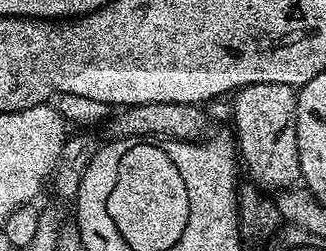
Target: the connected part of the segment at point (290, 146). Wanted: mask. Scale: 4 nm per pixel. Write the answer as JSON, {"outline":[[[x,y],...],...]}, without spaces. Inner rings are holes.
{"outline":[[[279,82],[252,84],[240,89],[235,99],[237,99],[233,104],[233,124],[237,127],[235,144],[244,167],[245,164],[249,167],[248,179],[260,189],[273,194],[294,187],[301,180],[297,141],[297,92],[294,85]]]}

